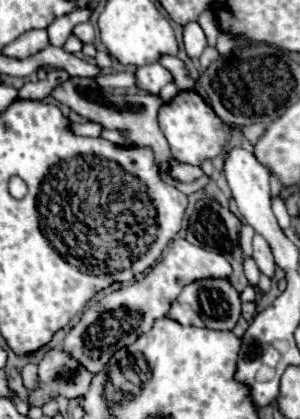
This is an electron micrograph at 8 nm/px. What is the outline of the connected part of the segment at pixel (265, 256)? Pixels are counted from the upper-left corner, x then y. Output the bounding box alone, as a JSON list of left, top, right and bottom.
[252,234,276,276]

